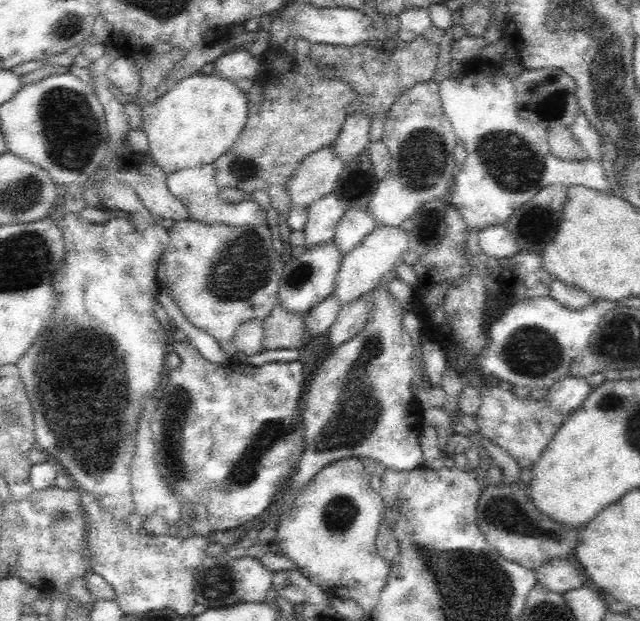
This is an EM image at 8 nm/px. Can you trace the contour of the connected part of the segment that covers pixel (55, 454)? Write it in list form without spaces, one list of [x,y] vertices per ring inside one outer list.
[[[59,202],[50,213],[51,220],[57,223],[61,229],[65,258],[57,274],[53,276],[53,288],[56,294],[56,309],[53,311],[52,319],[41,329],[38,334],[39,338],[33,340],[33,346],[21,355],[16,362],[18,368],[17,374],[20,380],[27,388],[29,400],[33,402],[32,410],[34,415],[34,435],[35,442],[56,465],[69,474],[73,484],[81,490],[86,490],[97,497],[97,502],[101,507],[109,510],[119,519],[127,519],[134,514],[134,500],[132,499],[132,490],[130,487],[130,464],[136,451],[136,432],[138,429],[137,422],[143,410],[145,400],[157,390],[161,383],[161,374],[166,370],[166,358],[168,356],[165,347],[171,341],[170,332],[161,326],[161,323],[155,318],[155,298],[158,296],[160,281],[157,279],[157,268],[160,257],[164,254],[169,238],[169,231],[162,227],[161,224],[151,223],[144,229],[137,229],[127,216],[112,217],[105,223],[91,223],[87,221],[81,213],[69,212],[63,202]]]

